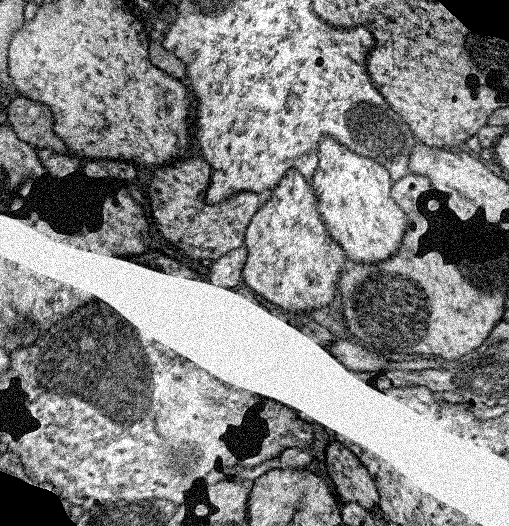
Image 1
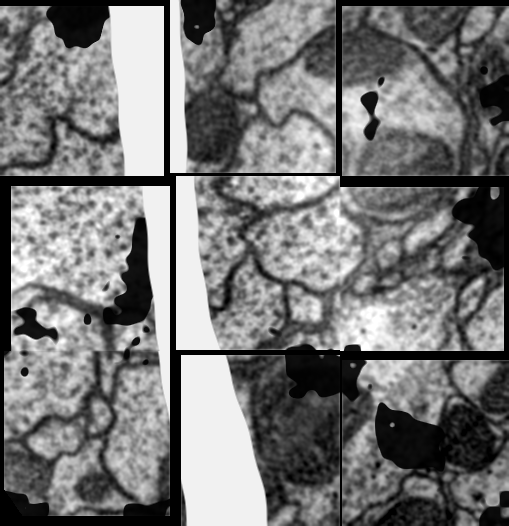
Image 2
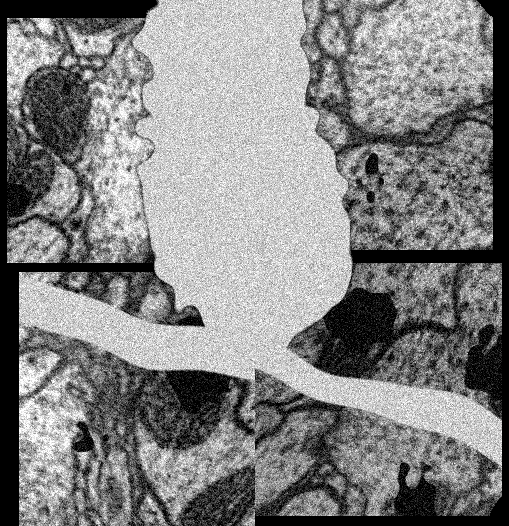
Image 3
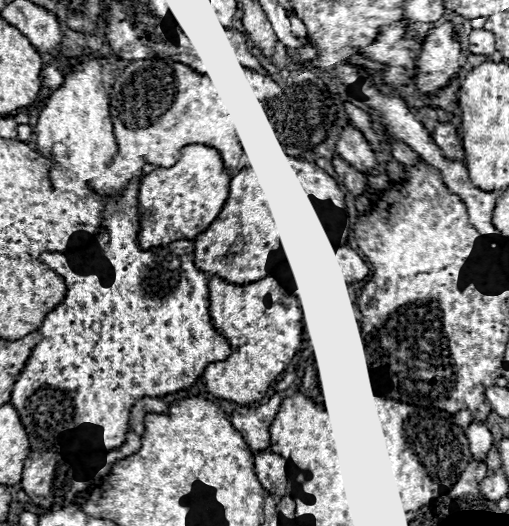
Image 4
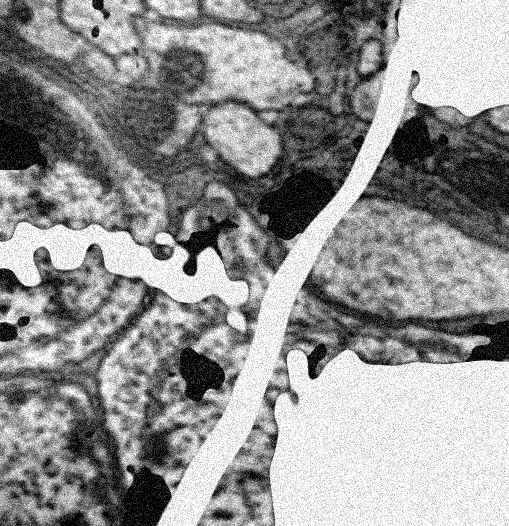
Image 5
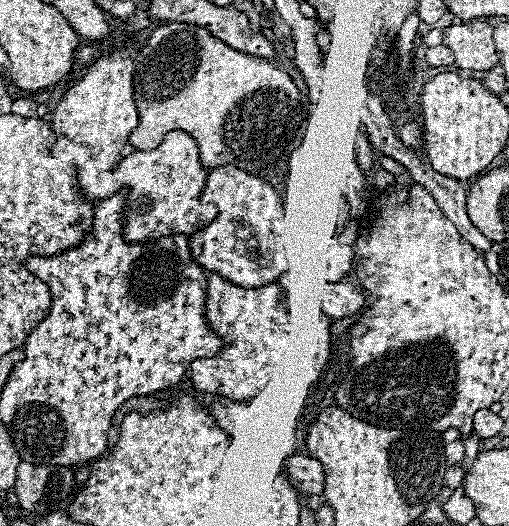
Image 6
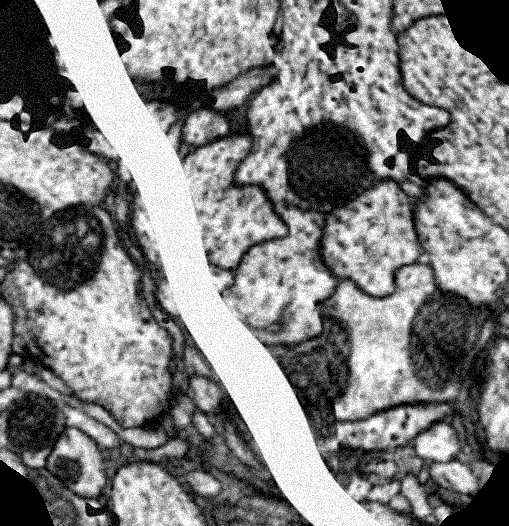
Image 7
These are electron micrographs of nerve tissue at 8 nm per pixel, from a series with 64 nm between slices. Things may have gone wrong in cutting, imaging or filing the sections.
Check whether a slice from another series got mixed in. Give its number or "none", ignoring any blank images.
5

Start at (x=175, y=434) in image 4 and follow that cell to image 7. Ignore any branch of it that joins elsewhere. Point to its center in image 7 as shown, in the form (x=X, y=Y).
(x=208, y=13)

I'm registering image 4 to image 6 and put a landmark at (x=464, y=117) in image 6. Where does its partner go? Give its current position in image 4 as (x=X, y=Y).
(x=504, y=116)

